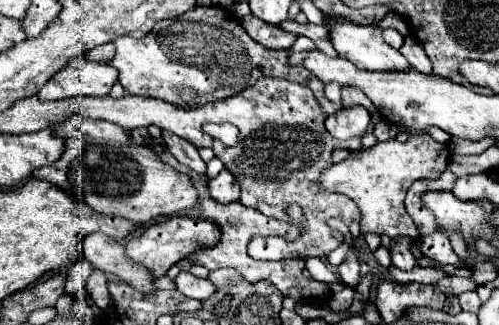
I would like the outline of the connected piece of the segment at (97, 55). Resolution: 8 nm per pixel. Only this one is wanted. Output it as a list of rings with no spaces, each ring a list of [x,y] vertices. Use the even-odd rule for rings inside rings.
[[[113,43],[99,45],[99,47],[95,47],[95,49],[91,49],[91,51],[87,53],[87,57],[89,57],[91,61],[109,61],[113,55],[115,55],[115,45],[113,45]]]

